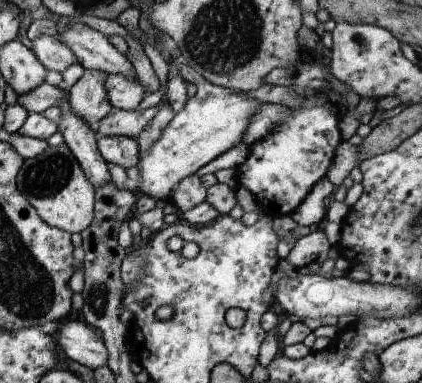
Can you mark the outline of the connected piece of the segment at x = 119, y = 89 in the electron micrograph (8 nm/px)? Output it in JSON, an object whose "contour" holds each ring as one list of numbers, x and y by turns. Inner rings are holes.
{"contour":[[136,72,132,77,120,73,107,73,105,87,107,99,116,109,134,111,146,96,144,87,137,79]]}

